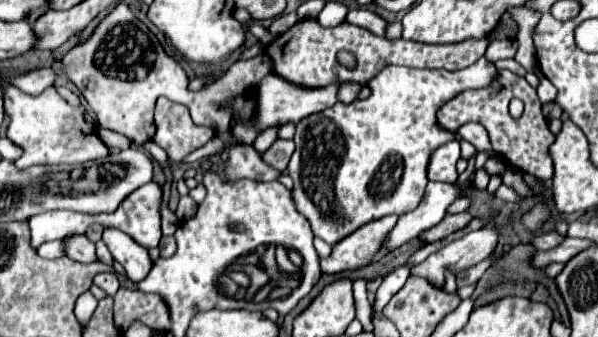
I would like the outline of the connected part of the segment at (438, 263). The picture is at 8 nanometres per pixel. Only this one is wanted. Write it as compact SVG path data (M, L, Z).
M488 225L478 231L470 231L462 239L448 243L438 253L432 253L426 261L412 269L412 275L428 277L436 287L444 287L444 269L452 269L454 273L468 269L482 259L486 259L494 247L498 245L502 225Z

